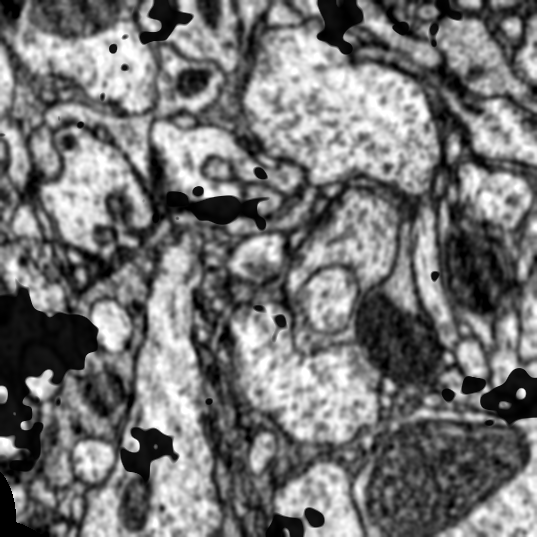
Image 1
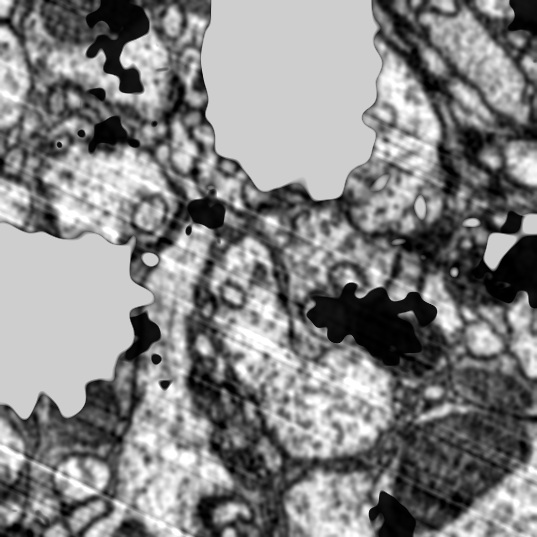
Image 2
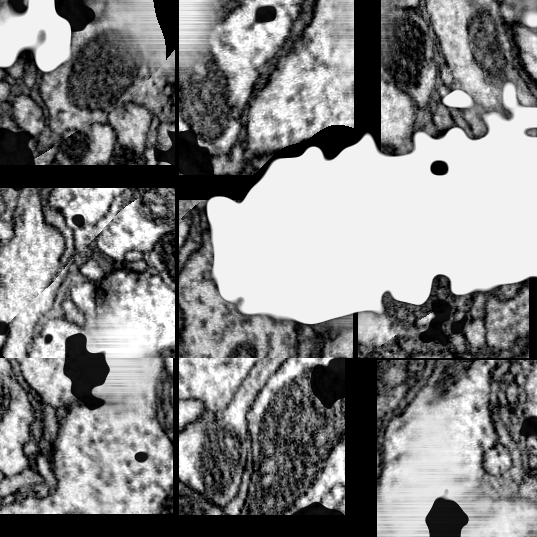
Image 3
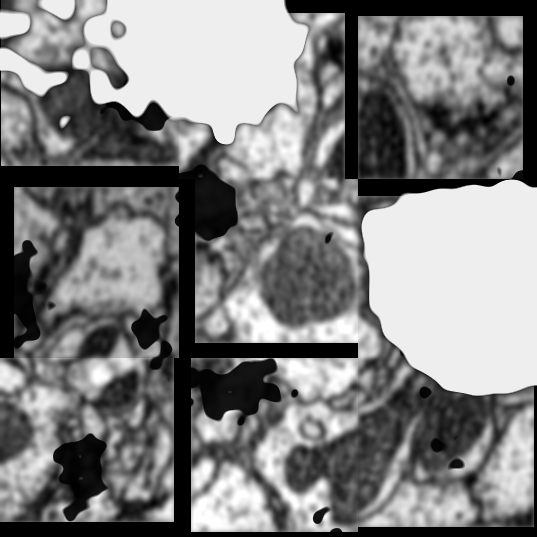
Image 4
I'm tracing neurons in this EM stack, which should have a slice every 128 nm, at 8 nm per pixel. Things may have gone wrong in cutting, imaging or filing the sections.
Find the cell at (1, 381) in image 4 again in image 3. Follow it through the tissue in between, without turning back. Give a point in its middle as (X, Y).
(129, 121)

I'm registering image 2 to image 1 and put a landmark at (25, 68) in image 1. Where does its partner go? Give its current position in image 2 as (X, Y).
(42, 76)

